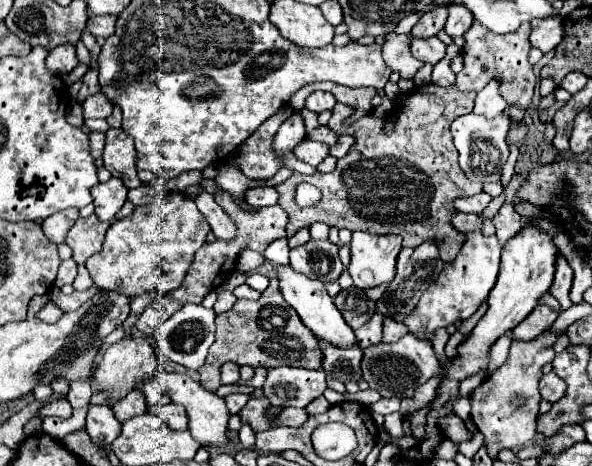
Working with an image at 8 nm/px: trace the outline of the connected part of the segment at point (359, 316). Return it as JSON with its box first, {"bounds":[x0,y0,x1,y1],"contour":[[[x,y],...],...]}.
{"bounds":[334,289,376,329],"contour":[[[348,289],[348,291],[340,291],[334,297],[334,303],[338,307],[338,311],[342,313],[344,321],[356,329],[360,325],[364,325],[376,311],[376,303],[372,299],[366,297],[364,291],[360,289]]]}

